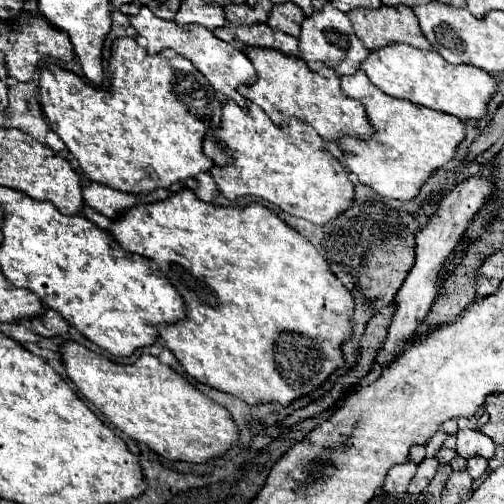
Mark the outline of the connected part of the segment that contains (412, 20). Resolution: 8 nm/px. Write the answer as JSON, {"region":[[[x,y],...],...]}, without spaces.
{"region":[[[381,6],[377,10],[357,8],[347,12],[357,38],[369,48],[379,50],[389,44],[409,44],[419,50],[431,50],[431,44],[419,28],[419,20],[407,6]]]}

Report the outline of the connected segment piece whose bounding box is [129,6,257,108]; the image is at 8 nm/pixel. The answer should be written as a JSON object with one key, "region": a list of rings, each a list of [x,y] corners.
{"region":[[[141,8],[141,12],[137,16],[131,16],[131,26],[137,30],[139,36],[143,36],[147,40],[147,50],[149,54],[157,54],[165,48],[171,48],[175,50],[177,54],[185,56],[187,60],[191,60],[195,64],[195,68],[199,72],[205,74],[205,78],[211,82],[211,86],[225,94],[227,98],[231,98],[233,102],[237,102],[241,108],[247,108],[247,100],[239,94],[239,86],[249,86],[255,82],[257,78],[257,72],[251,64],[251,60],[237,48],[229,46],[227,42],[219,40],[211,30],[203,28],[203,26],[177,26],[175,22],[167,22],[167,20],[161,20],[157,18],[149,8]]]}

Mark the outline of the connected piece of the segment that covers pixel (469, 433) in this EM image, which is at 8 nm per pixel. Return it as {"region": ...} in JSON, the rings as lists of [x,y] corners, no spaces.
{"region":[[[459,430],[457,434],[457,454],[467,458],[473,456],[483,456],[483,458],[493,458],[495,456],[495,444],[489,436],[475,432],[475,430]]]}

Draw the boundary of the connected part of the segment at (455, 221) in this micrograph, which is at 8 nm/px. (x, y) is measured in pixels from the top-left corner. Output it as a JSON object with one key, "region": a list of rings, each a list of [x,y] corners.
{"region":[[[491,164],[483,166],[479,170],[477,176],[465,180],[465,182],[459,182],[443,200],[441,200],[441,206],[439,206],[439,212],[431,218],[429,226],[423,228],[419,234],[417,234],[417,242],[415,242],[415,266],[411,268],[409,276],[405,278],[401,290],[397,292],[395,296],[395,302],[397,302],[397,312],[393,316],[393,322],[391,322],[391,328],[389,328],[389,334],[387,334],[387,340],[383,344],[383,348],[379,350],[377,358],[375,358],[375,364],[377,366],[387,366],[391,362],[395,362],[395,358],[405,350],[407,344],[415,342],[415,334],[419,330],[419,326],[425,322],[425,316],[427,312],[431,310],[431,304],[437,296],[437,276],[439,272],[443,270],[447,258],[455,252],[457,244],[461,242],[461,234],[467,230],[469,222],[475,218],[477,210],[481,208],[481,204],[487,200],[487,196],[491,194],[491,188],[493,188],[493,180],[489,176],[489,170],[491,170]]]}

